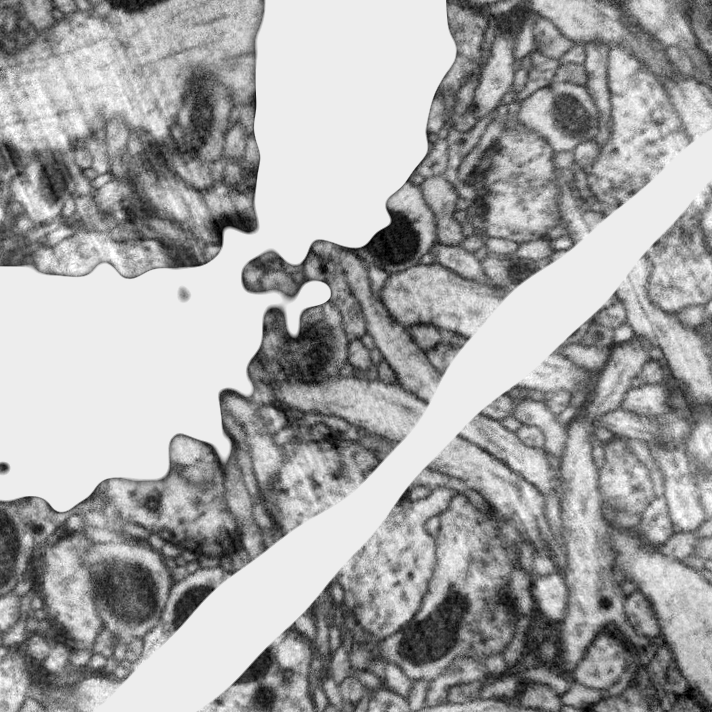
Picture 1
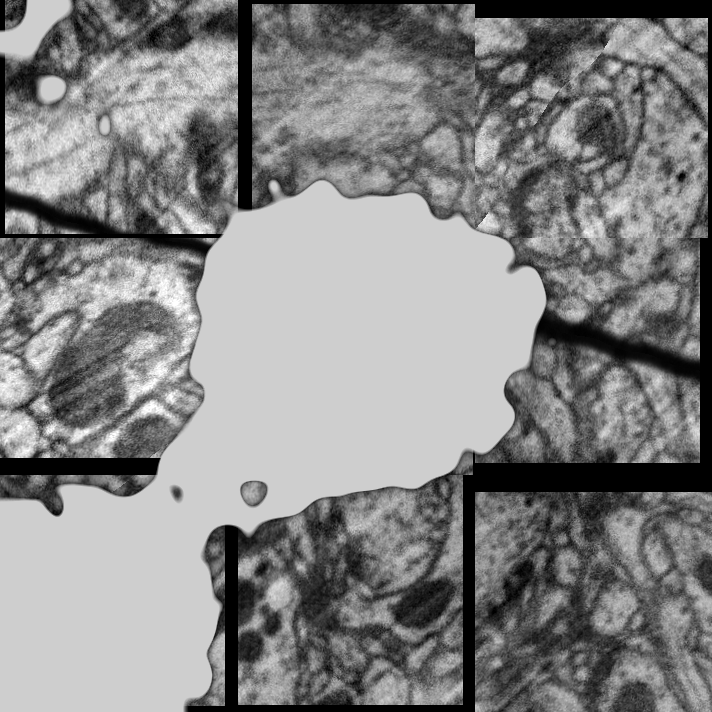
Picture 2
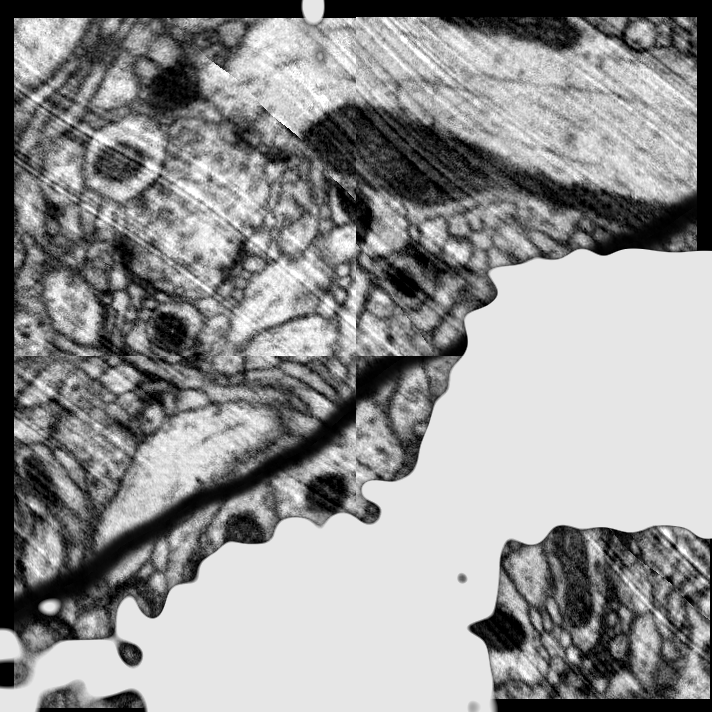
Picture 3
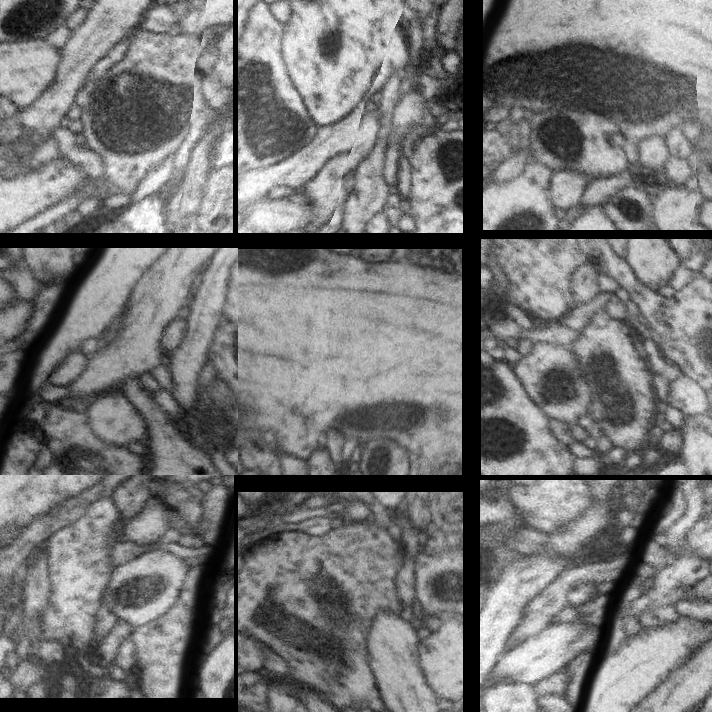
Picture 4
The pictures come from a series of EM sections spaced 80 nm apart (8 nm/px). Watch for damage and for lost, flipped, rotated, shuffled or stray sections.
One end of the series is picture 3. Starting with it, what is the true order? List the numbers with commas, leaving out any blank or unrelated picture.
3, 4, 1, 2

